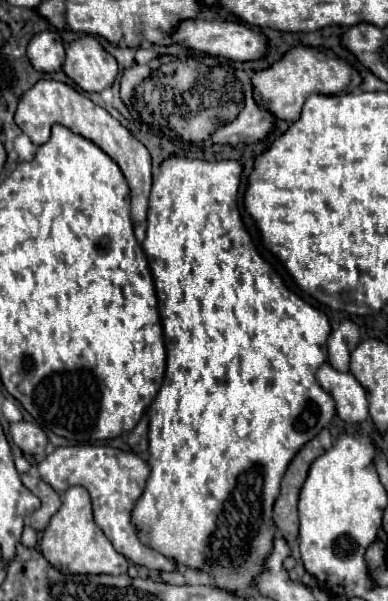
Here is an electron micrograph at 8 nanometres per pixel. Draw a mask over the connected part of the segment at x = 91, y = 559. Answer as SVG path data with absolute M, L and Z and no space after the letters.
M69 487L63 495L63 505L51 517L41 537L43 557L61 573L81 575L123 575L127 573L127 559L117 553L105 533L95 525L91 513L91 497L83 487Z

